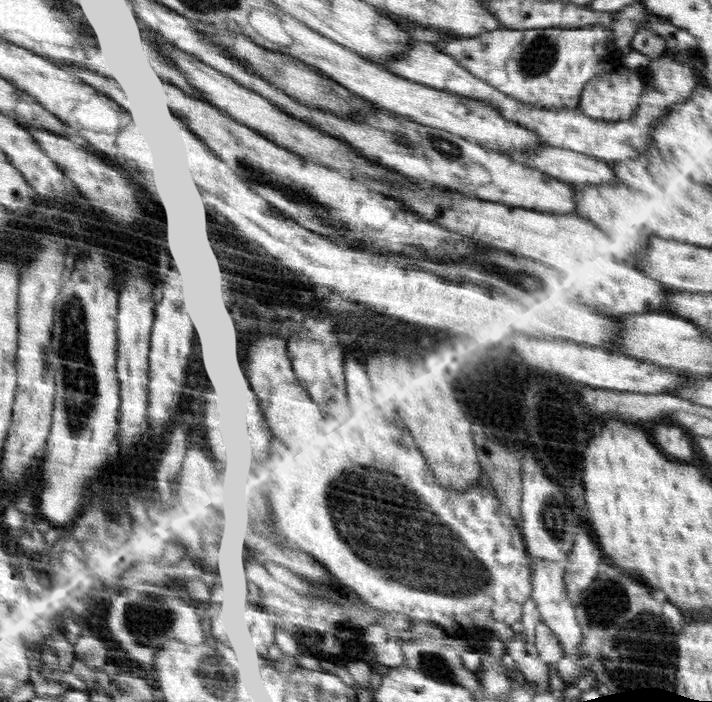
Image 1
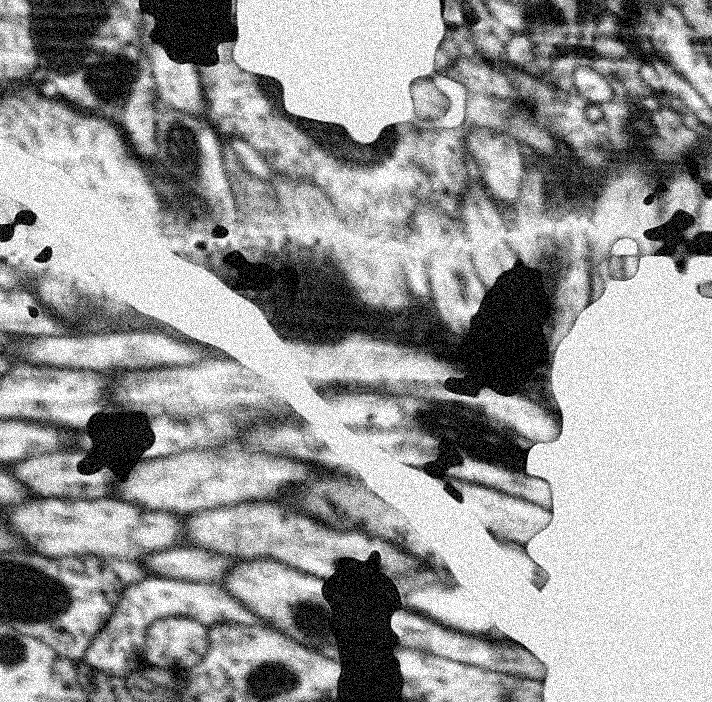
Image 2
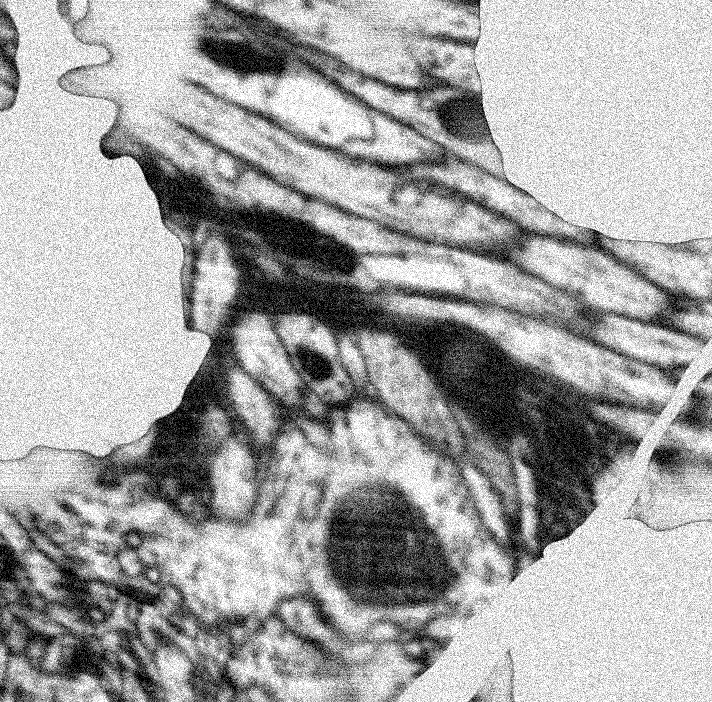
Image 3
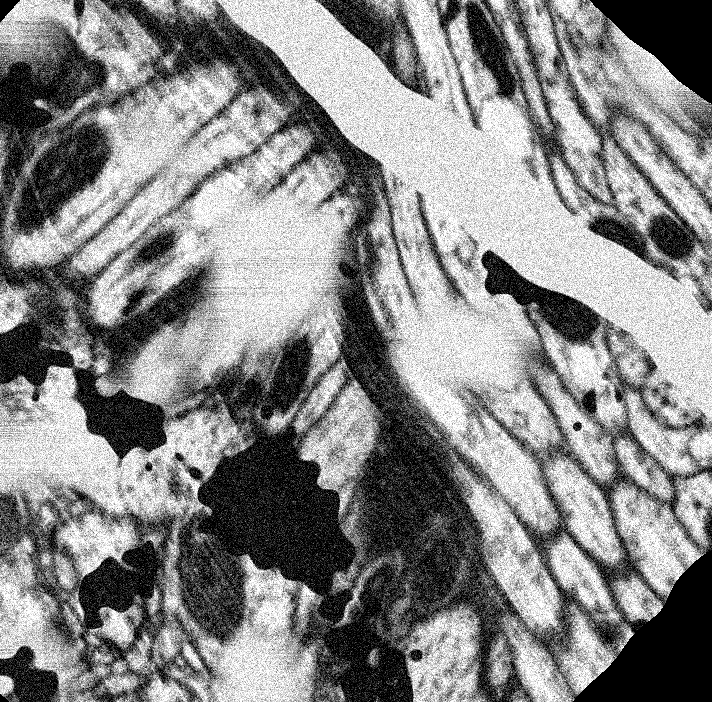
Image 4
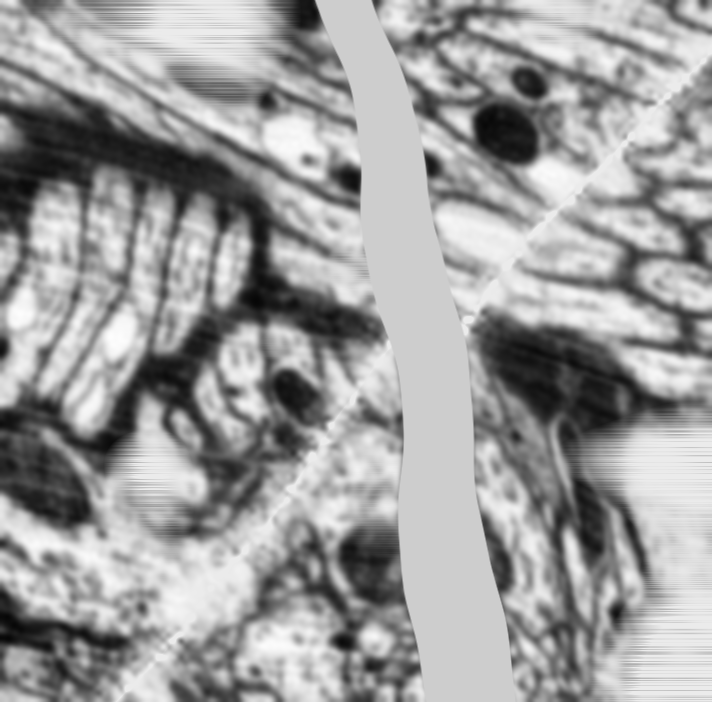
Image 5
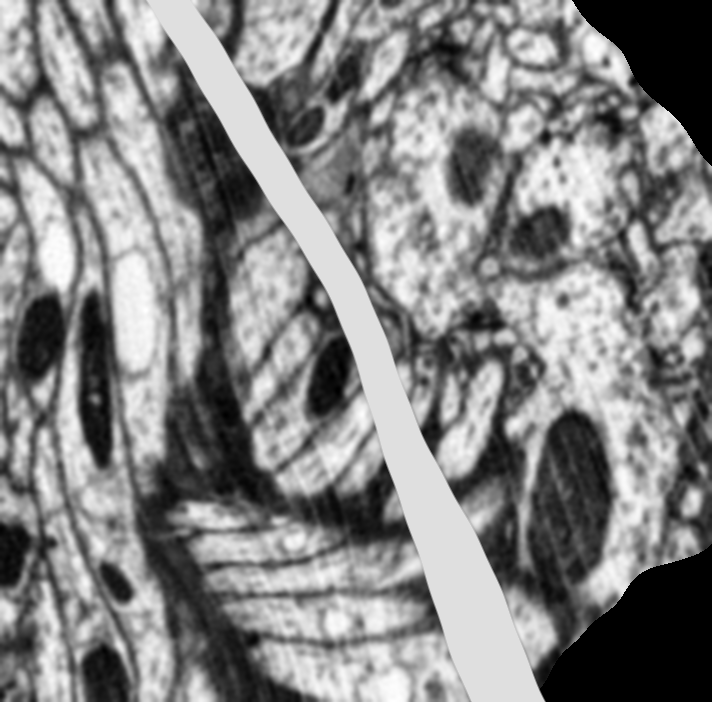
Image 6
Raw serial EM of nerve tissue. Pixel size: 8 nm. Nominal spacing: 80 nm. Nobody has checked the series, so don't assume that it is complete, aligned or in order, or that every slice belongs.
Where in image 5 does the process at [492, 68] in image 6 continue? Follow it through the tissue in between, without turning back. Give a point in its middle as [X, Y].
[528, 648]

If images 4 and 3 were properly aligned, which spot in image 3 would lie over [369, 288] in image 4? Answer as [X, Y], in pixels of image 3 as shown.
[299, 255]

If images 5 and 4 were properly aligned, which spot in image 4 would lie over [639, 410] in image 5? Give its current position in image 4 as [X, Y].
[478, 585]

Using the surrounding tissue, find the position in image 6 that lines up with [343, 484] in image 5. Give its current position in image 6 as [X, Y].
[436, 262]

